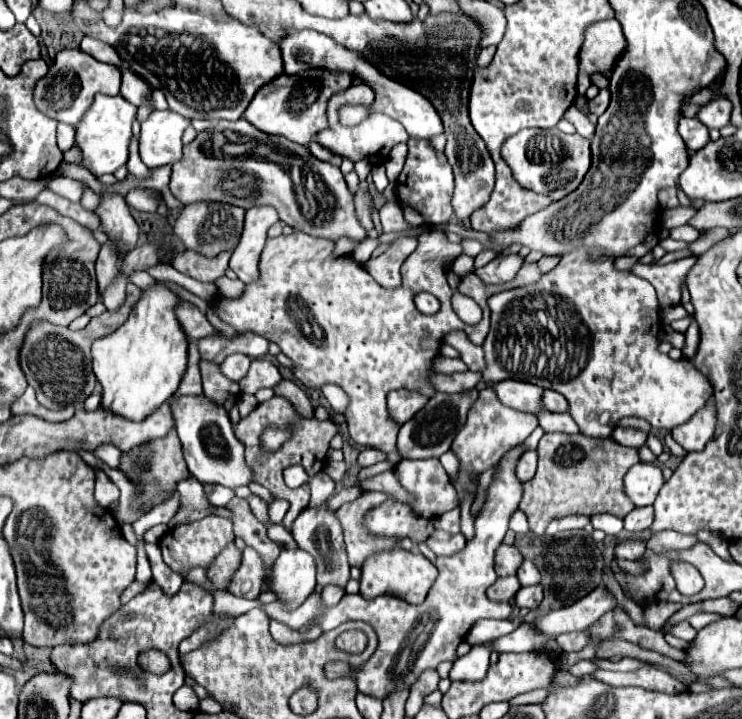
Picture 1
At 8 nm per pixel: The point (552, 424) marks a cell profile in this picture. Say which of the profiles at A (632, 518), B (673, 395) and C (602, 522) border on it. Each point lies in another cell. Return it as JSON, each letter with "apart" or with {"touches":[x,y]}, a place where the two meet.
{"A":"apart","B":{"touches":[574,420]},"C":"apart"}

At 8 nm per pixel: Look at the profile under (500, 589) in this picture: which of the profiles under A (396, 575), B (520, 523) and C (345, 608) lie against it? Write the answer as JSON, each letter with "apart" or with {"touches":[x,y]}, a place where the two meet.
{"A":"apart","B":"apart","C":{"touches":[489,597]}}

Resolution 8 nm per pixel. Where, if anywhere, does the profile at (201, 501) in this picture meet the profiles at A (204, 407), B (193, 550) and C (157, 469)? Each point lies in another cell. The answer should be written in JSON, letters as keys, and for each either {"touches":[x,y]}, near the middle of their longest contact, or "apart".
{"A":{"touches":[196,478]},"B":{"touches":[202,518]},"C":{"touches":[182,481]}}

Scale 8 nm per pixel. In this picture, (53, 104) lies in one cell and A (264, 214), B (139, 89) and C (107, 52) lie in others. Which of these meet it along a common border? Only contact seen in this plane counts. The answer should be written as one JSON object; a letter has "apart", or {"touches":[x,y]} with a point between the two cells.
{"A":"apart","B":{"touches":[120,80]},"C":{"touches":[98,59]}}

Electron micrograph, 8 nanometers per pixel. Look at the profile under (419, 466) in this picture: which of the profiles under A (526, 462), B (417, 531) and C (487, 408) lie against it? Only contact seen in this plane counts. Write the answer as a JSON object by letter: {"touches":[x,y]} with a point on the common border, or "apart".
{"A":"apart","B":{"touches":[418,516]},"C":{"touches":[455,490]}}

